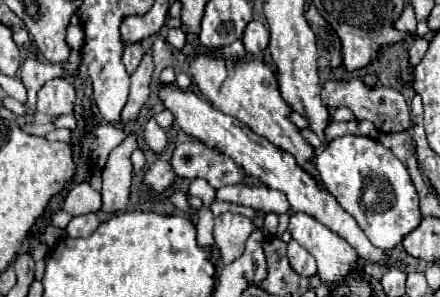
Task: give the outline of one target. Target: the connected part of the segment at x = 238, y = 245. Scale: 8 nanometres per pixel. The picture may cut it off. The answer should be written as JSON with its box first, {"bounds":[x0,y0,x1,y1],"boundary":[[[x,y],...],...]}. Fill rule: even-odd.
{"bounds":[213,213,253,264],"boundary":[[[223,213],[214,219],[213,236],[215,246],[219,246],[221,262],[231,264],[245,250],[245,240],[253,232],[249,218],[241,214]]]}

